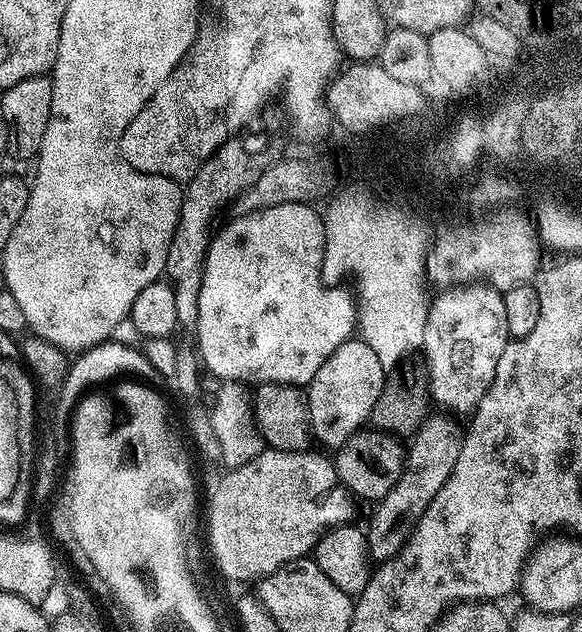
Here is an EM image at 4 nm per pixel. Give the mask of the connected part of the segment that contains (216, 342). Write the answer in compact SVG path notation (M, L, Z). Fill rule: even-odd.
M307 202L298 204L282 204L269 206L265 210L257 210L253 214L228 219L223 229L216 231L211 237L207 248L207 257L203 263L203 281L201 282L200 325L197 327L197 355L206 371L218 376L220 381L237 380L240 384L258 386L261 384L294 384L306 386L311 383L313 374L321 370L321 362L337 350L344 342L352 339L357 332L357 300L354 295L343 289L343 286L328 286L324 284L321 275L323 266L323 218L317 211L311 209Z

